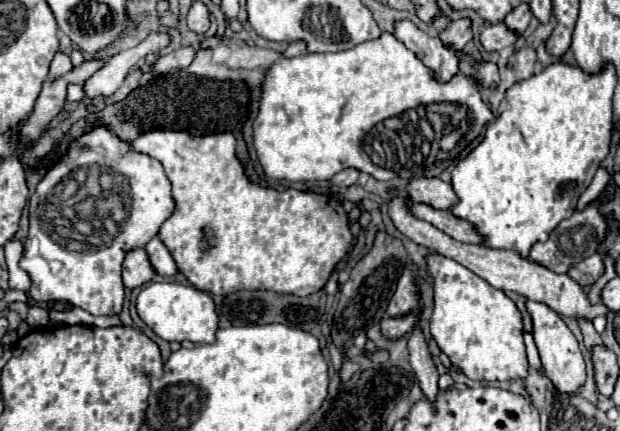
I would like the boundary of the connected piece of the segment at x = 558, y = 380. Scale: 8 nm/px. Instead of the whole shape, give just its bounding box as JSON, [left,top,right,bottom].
[527,301,585,393]

